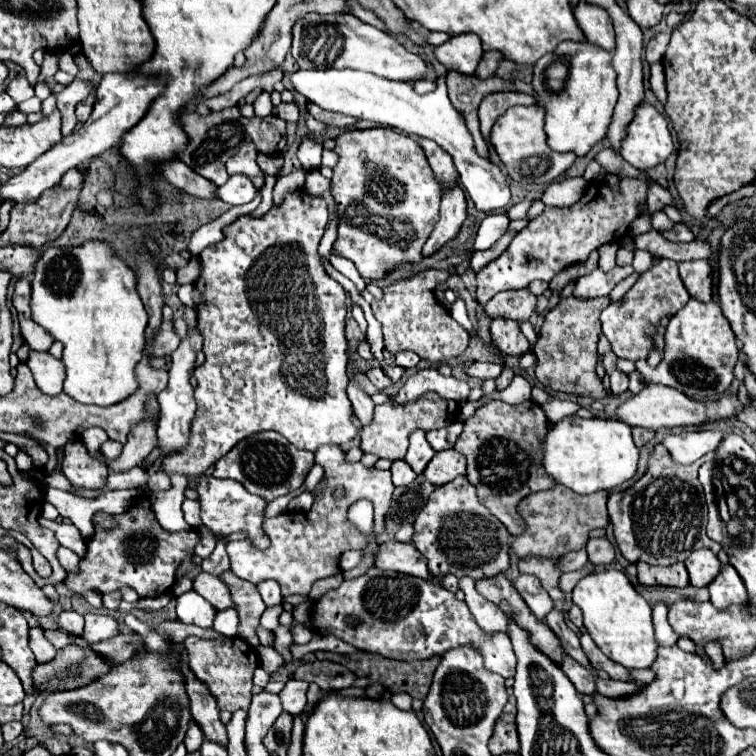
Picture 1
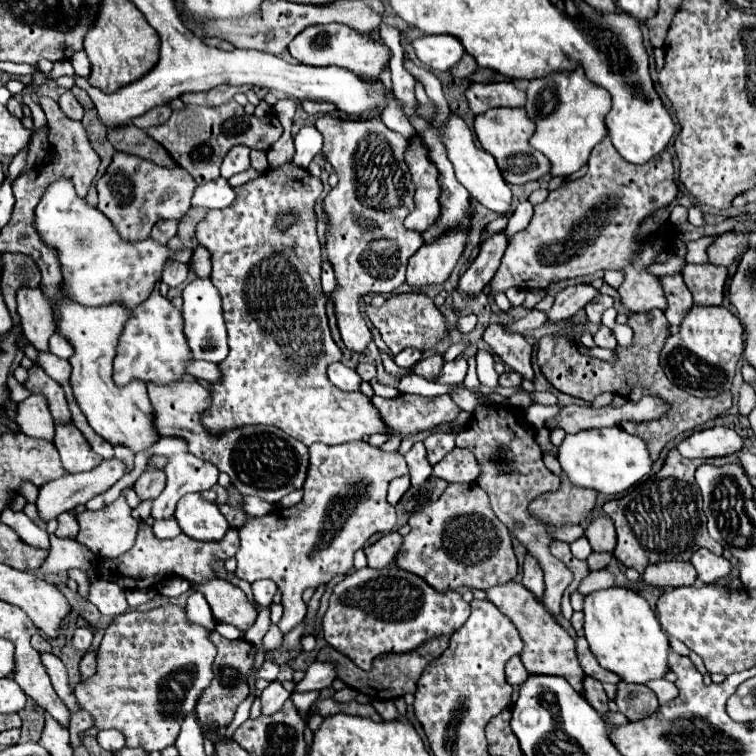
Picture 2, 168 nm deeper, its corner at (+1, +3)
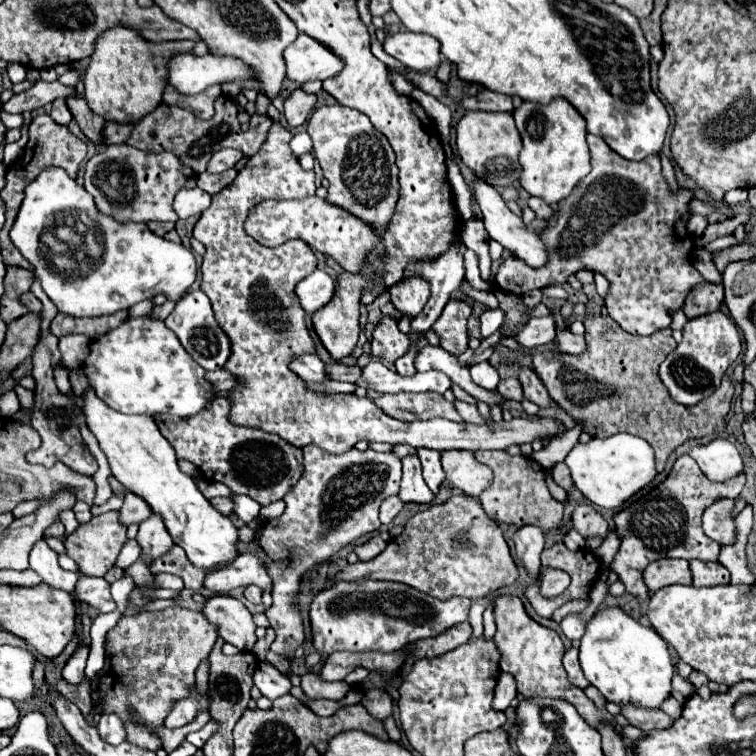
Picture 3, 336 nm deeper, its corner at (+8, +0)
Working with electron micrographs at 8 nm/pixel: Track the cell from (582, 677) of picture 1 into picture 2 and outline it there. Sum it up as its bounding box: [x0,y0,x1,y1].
[582,677,608,713]

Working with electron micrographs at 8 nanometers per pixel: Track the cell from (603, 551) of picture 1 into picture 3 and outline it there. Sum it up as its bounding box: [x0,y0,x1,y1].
[573,502,609,538]

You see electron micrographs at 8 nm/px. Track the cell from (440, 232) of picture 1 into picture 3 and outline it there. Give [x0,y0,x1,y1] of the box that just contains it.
[389,278,431,318]

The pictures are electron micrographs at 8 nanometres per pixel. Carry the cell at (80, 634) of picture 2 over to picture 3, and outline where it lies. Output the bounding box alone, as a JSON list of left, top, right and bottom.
[61,646,89,686]

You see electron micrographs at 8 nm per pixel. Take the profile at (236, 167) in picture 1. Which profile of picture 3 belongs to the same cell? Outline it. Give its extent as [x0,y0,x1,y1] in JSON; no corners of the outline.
[207,148,243,174]

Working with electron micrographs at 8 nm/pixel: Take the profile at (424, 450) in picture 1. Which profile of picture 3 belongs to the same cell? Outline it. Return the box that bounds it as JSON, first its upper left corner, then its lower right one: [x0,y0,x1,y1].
[399,456,433,504]

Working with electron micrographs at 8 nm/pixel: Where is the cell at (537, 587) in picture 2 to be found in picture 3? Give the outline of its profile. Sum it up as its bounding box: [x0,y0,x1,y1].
[515,526,543,576]

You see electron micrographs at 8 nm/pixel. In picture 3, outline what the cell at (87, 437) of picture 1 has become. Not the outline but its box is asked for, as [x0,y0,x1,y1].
[83,388,239,570]

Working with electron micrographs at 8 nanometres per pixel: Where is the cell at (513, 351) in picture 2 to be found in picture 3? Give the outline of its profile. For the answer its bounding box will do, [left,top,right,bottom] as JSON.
[519,368,553,408]

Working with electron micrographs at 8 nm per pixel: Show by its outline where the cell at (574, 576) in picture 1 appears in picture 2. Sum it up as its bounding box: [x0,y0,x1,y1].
[586,553,612,571]

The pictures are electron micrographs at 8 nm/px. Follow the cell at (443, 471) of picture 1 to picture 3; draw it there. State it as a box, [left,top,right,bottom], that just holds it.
[441,450,493,498]

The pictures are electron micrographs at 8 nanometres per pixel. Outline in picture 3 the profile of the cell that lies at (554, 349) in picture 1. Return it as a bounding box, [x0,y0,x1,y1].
[533,314,733,472]

